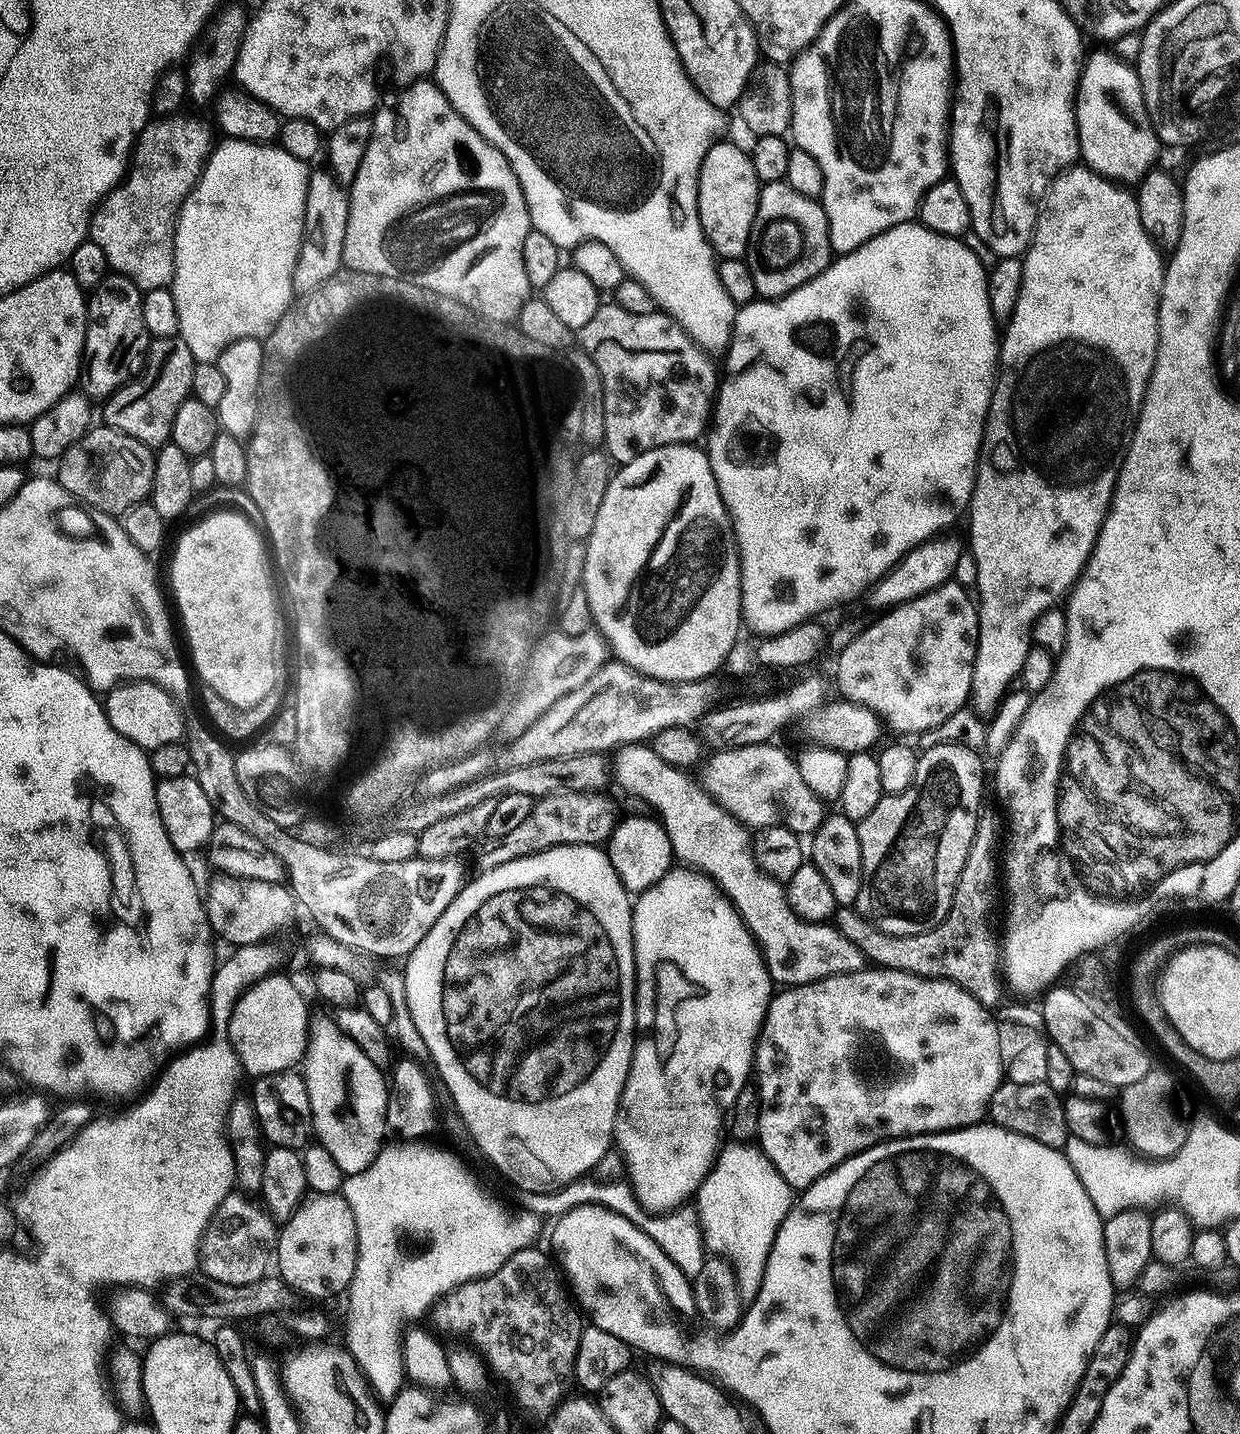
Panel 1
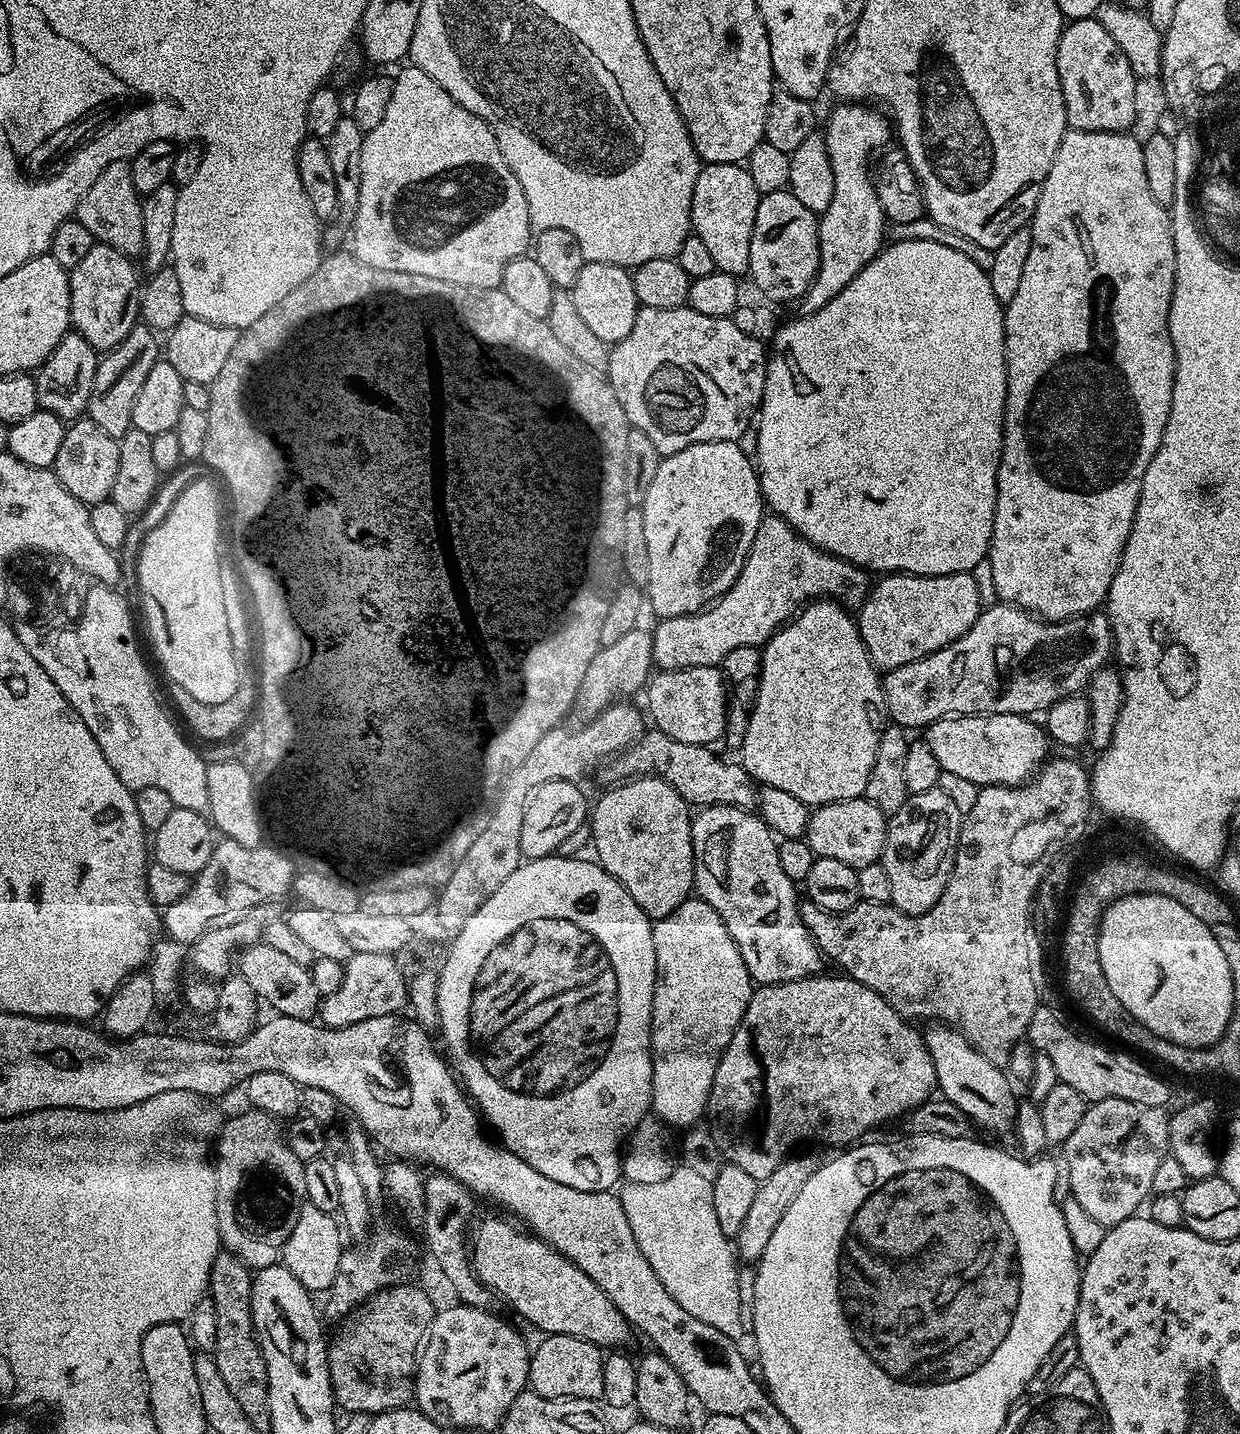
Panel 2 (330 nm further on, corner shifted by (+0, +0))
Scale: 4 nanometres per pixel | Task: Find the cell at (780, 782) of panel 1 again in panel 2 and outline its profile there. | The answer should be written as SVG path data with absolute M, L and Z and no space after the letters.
M861 798L819 805L808 817L806 839L815 856L838 858L838 862L846 862L846 866L859 870L883 857L887 833L888 822L884 812Z

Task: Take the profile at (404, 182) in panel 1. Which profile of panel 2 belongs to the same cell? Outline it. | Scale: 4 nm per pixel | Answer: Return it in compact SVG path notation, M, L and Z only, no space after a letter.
M401 67L400 73L395 73L392 85L394 94L390 94L390 103L382 122L374 126L364 137L362 146L362 186L358 198L356 218L350 228L351 251L366 266L374 266L374 270L398 270L406 274L422 274L422 278L438 278L438 282L457 284L467 288L481 290L496 290L501 287L506 266L514 258L525 255L529 251L530 241L534 236L534 229L528 217L526 194L522 194L522 186L518 186L518 178L510 170L502 150L492 133L492 126L487 124L478 114L463 108L430 74L426 74L423 67Z

